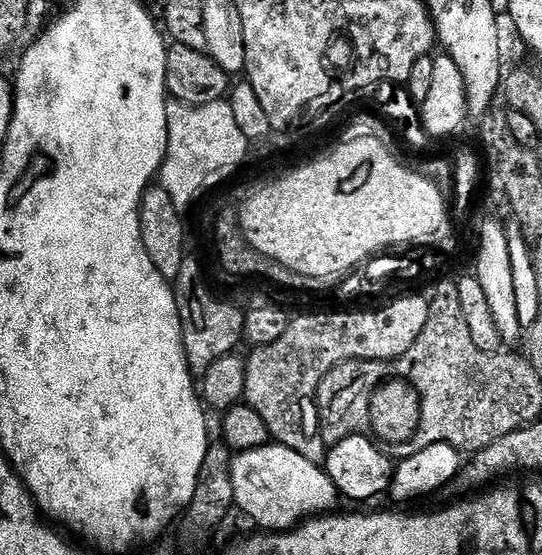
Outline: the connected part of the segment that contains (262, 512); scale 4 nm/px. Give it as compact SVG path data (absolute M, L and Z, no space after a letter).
M278 443L235 453L231 474L235 509L256 521L263 531L294 529L310 518L330 514L336 508L335 500L341 497L323 465L309 463L305 455L297 455L297 451Z

